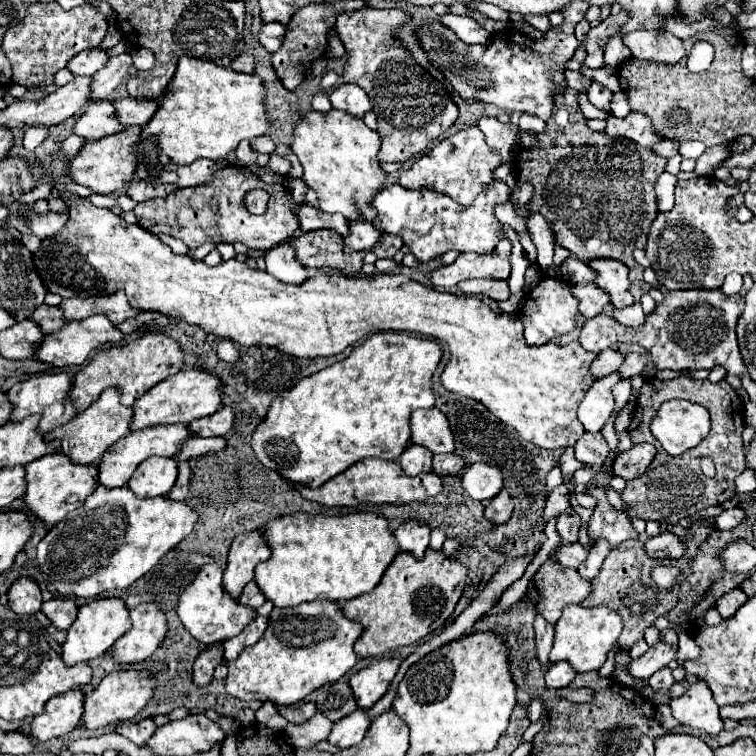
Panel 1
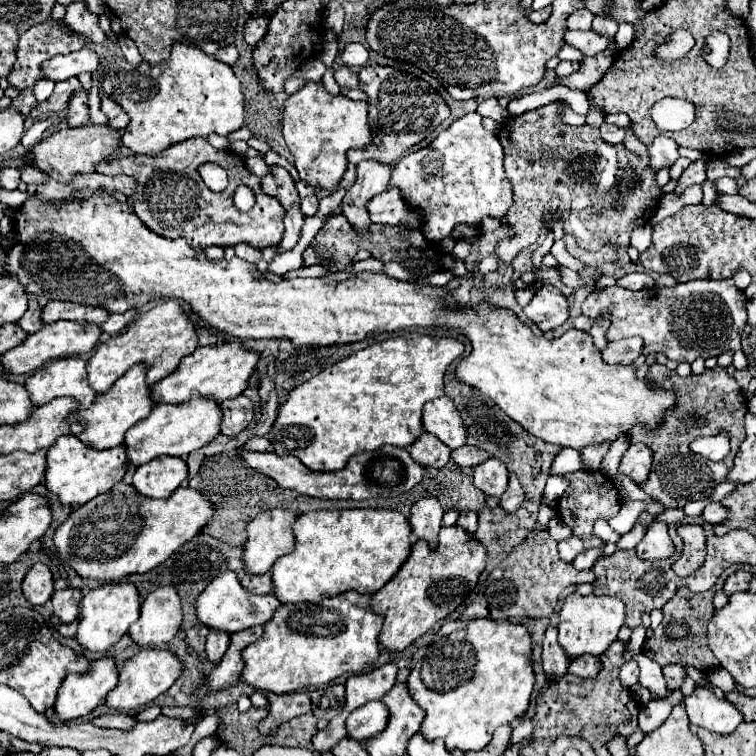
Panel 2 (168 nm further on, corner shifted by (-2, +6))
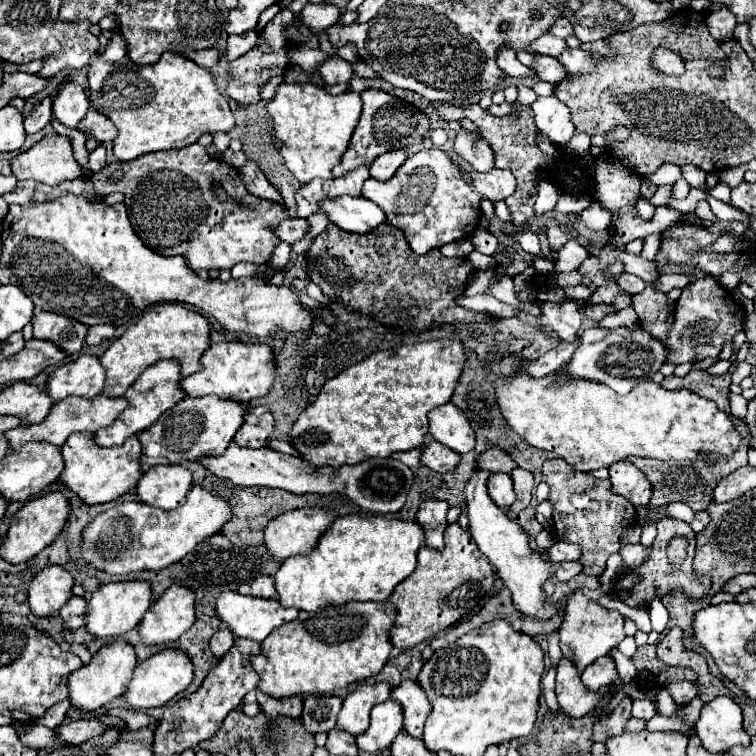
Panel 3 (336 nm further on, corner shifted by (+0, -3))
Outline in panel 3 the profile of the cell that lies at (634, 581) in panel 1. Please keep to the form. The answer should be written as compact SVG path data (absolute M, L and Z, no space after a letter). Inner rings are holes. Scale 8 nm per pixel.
M663 519L657 523L657 537L653 541L653 549L651 549L651 557L637 569L633 571L627 571L621 575L621 579L615 583L615 591L617 591L617 597L629 605L629 607L647 607L647 603L651 603L655 599L655 595L663 597L667 595L669 591L681 591L681 581L683 581L683 575L685 571L695 571L693 569L693 557L695 557L695 533L691 529L689 523L683 523L683 521L677 521L677 519ZM675 535L683 535L689 542L689 553L685 559L685 565L675 571L669 563L667 563L667 545L669 545L669 539L675 537Z

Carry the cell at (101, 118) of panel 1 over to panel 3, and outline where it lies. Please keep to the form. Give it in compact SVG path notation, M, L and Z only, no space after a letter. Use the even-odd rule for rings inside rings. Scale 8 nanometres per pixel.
M67 83L53 97L53 115L69 129L75 129L79 125L87 109L89 109L89 103L81 85Z

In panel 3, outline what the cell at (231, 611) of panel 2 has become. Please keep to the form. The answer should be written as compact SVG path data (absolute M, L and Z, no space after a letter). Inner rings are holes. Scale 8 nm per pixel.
M223 591L215 601L215 615L235 633L235 637L261 643L273 629L293 621L297 611L283 609L275 599L245 597L237 591Z

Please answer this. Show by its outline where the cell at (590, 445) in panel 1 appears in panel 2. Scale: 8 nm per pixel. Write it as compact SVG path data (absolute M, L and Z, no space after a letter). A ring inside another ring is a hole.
M731 278L727 280L693 280L687 284L679 284L675 288L649 288L649 290L627 290L621 286L609 286L601 292L591 292L587 300L581 304L583 314L599 314L601 310L609 310L613 324L607 330L607 340L619 340L629 336L641 336L645 340L645 352L633 362L635 367L643 365L647 354L661 352L669 360L677 362L693 362L697 358L711 358L719 356L727 350L739 350L741 348L741 330L747 324L747 312L745 312L747 298L743 290L739 290Z

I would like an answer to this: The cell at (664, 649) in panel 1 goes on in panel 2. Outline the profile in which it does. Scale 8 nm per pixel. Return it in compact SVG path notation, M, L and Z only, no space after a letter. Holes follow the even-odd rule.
M635 660L625 662L625 666L623 666L621 672L619 672L619 680L621 680L621 684L625 686L625 690L629 690L633 684L639 682L639 666L637 666Z

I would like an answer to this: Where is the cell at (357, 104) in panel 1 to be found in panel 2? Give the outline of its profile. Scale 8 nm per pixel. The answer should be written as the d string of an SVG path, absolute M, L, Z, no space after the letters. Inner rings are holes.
M339 66L335 70L335 80L341 88L357 88L357 84L359 84L357 74L349 66Z

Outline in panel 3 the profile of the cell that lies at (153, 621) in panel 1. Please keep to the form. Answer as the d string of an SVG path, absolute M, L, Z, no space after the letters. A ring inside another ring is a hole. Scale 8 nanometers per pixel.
M171 585L145 613L139 623L139 637L143 645L163 645L177 641L195 621L193 591Z

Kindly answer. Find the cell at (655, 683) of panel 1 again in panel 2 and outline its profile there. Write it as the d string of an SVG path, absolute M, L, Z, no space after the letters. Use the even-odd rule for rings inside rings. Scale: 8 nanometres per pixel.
M669 664L663 668L663 676L665 676L665 682L667 682L667 690L679 690L685 676L687 676L687 670L679 664Z

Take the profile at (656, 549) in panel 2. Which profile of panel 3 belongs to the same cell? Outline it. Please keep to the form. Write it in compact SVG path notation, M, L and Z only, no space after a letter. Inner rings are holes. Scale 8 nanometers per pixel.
M637 543L637 545L623 545L623 547L619 549L619 553L621 553L621 557L623 557L625 567L627 567L627 569L635 569L637 565L641 565L641 563L645 561L645 557L647 557L647 547L641 545L641 543Z

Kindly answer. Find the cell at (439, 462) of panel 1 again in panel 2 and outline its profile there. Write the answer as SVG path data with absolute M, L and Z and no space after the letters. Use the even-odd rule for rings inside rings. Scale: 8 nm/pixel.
M461 446L451 452L451 460L459 466L479 466L481 462L489 460L491 454L483 448L473 448L473 446Z

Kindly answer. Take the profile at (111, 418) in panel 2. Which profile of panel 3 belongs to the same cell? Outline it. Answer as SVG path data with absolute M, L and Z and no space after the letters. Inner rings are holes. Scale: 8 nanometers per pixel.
M157 361L155 365L147 367L137 381L127 389L127 393L123 395L127 399L127 407L117 415L117 419L105 427L103 431L95 433L95 443L99 447L113 447L113 445L121 445L127 437L141 433L143 429L151 427L161 413L165 413L167 409L171 409L175 403L179 403L185 395L179 387L181 383L181 371L179 371L179 363L177 361Z

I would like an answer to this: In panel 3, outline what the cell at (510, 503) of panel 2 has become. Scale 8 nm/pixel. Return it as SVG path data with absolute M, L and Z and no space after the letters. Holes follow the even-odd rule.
M513 469L511 471L511 477L513 477L513 483L515 483L515 503L511 505L511 511L517 513L517 511L523 511L529 501L531 501L531 495L533 495L533 475L525 469Z

